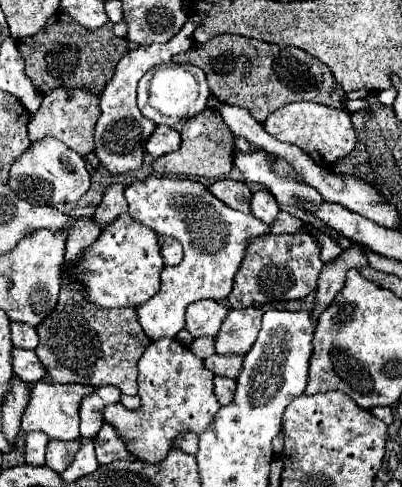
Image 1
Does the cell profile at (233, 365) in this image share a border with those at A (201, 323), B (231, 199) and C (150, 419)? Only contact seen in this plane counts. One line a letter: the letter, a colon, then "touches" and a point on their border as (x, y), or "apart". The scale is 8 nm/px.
A: apart
B: apart
C: touches (206, 368)

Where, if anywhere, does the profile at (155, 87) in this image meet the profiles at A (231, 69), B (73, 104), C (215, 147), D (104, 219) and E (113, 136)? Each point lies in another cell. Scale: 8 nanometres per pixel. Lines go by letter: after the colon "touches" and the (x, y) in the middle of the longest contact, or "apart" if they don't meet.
A: touches (198, 67)
B: apart
C: touches (192, 116)
D: apart
E: touches (137, 86)

